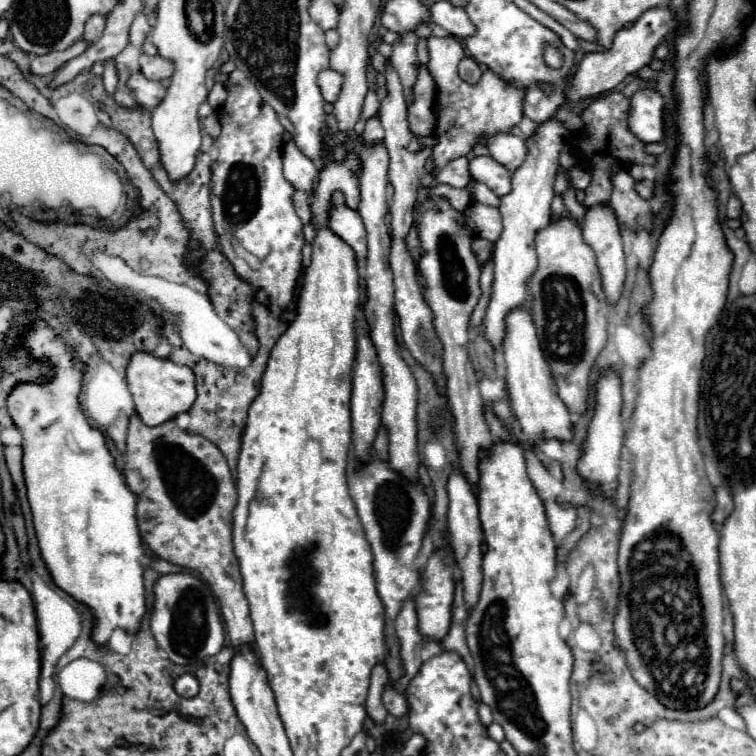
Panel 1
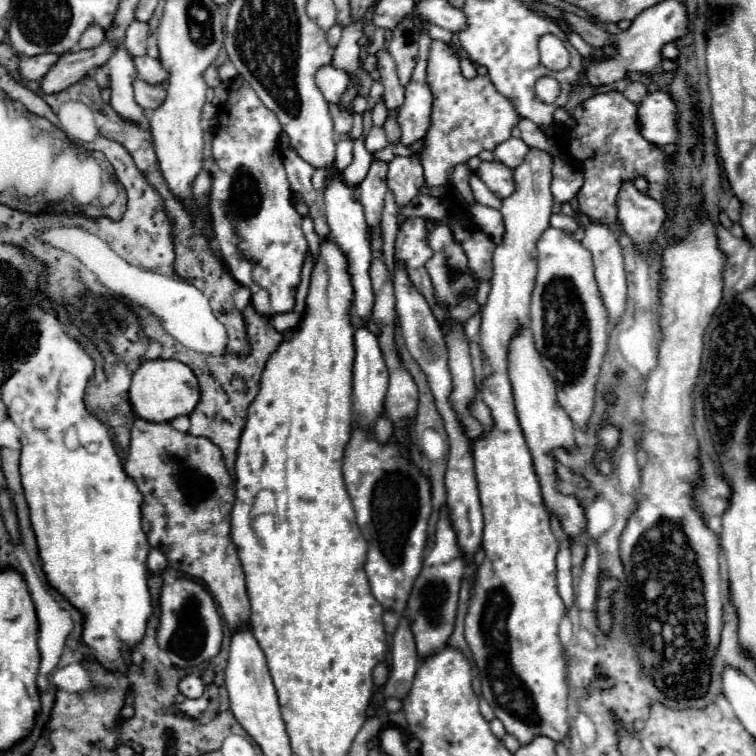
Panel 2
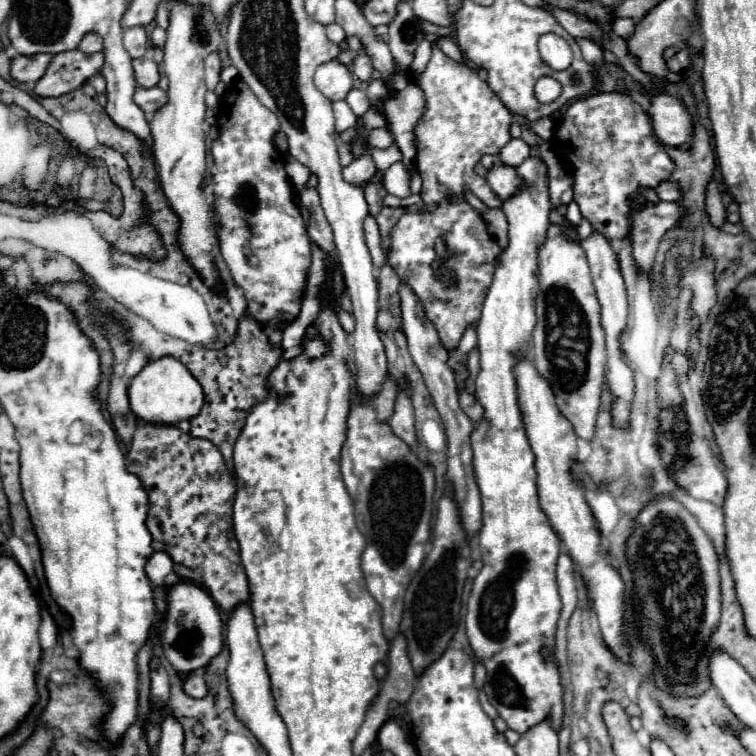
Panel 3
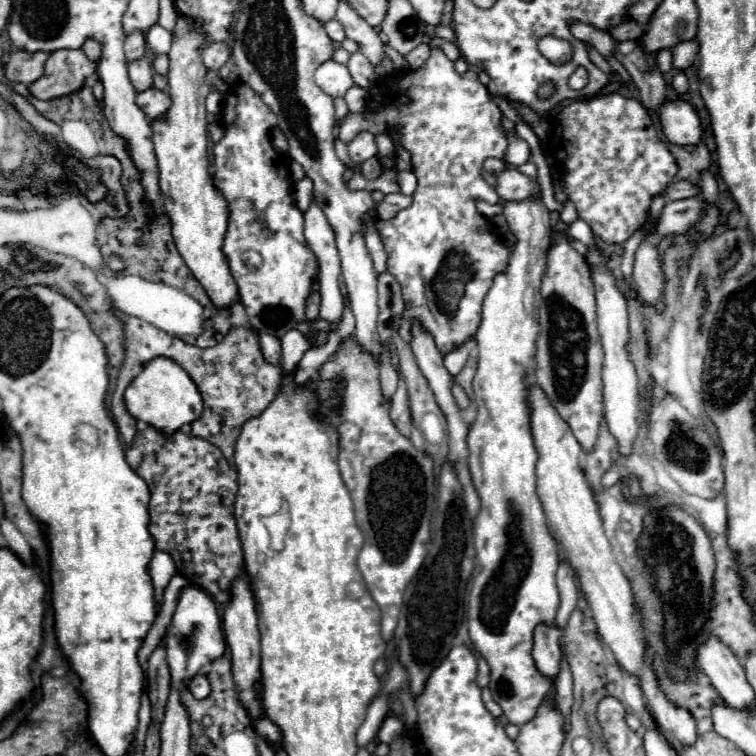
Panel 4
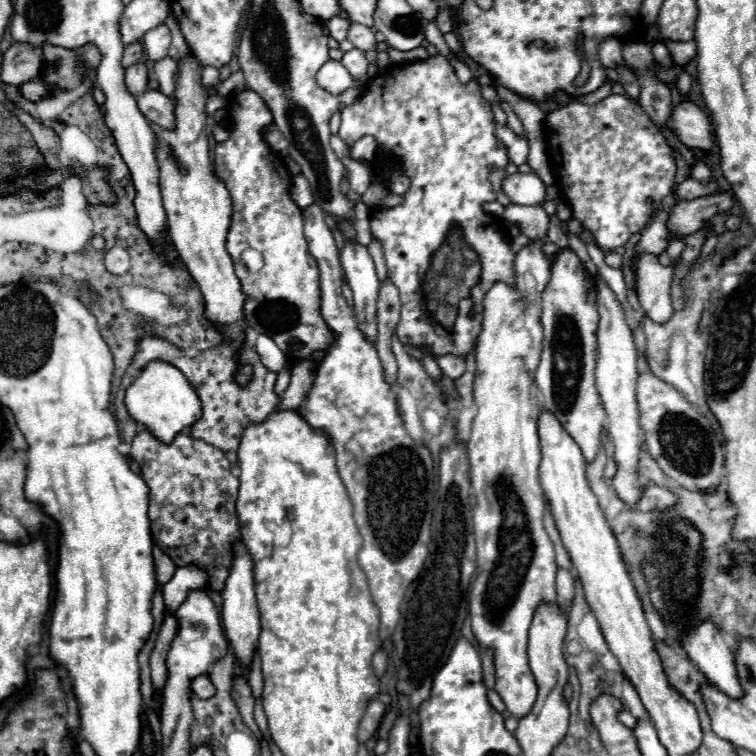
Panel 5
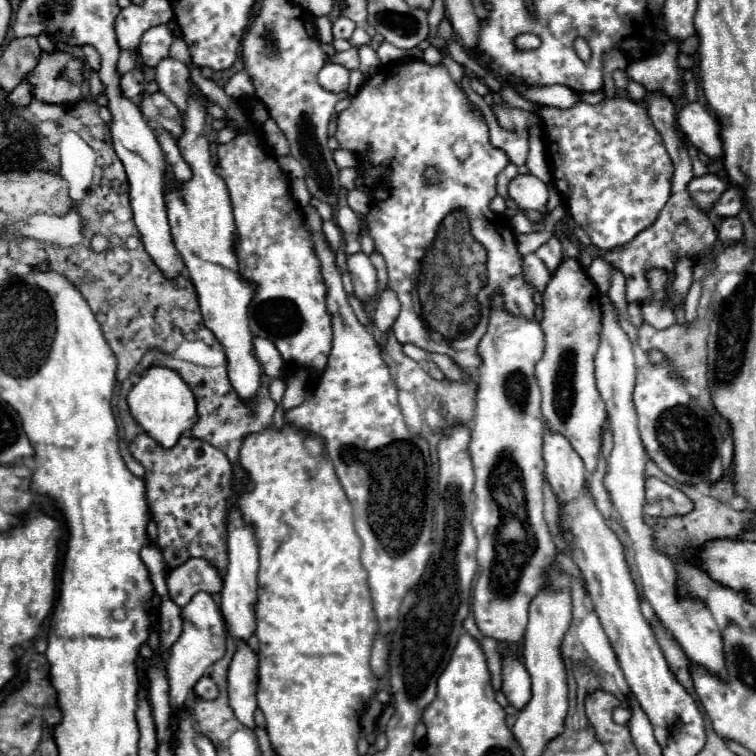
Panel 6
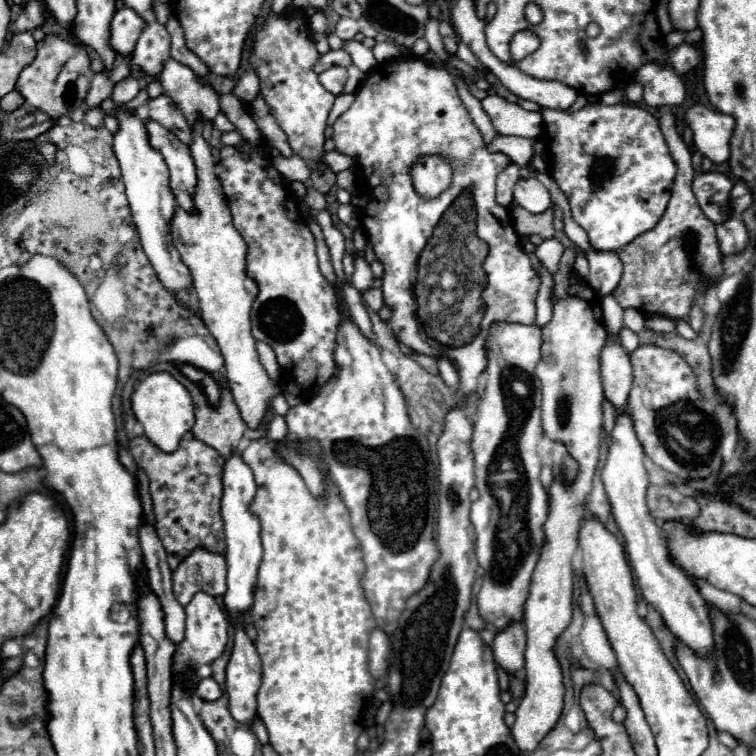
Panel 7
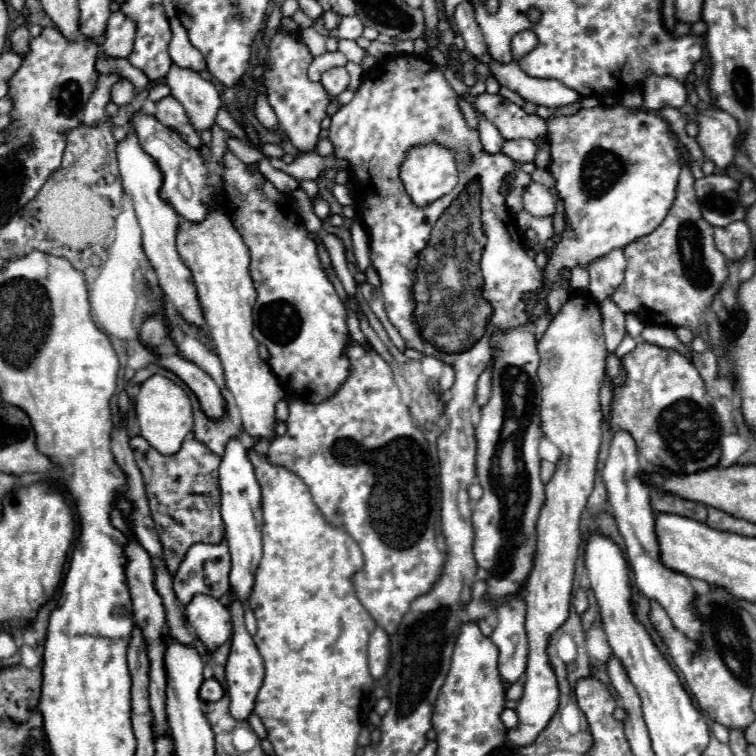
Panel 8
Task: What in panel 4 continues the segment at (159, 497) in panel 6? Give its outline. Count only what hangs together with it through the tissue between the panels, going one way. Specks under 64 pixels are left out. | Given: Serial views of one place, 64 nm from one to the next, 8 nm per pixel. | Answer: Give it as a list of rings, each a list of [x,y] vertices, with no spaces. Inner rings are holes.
[[[146,426],[136,434],[126,460],[150,488],[150,534],[156,548],[172,556],[178,572],[226,604],[230,584],[242,572],[244,558],[234,520],[238,482],[230,476],[220,448],[184,432],[166,438],[156,428]]]

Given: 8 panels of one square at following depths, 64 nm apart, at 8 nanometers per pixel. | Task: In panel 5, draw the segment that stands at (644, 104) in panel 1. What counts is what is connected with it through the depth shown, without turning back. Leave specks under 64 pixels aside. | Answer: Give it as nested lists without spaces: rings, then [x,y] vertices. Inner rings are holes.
[[[686,100],[674,108],[672,130],[692,150],[710,152],[714,146],[712,124],[710,124],[706,112],[690,100]]]

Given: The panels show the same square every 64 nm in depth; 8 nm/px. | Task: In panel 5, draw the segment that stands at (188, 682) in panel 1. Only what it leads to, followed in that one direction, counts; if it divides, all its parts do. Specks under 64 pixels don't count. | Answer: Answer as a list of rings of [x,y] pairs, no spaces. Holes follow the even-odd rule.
[[[202,674],[202,676],[198,676],[198,678],[192,682],[192,692],[194,692],[194,696],[198,696],[198,698],[212,698],[212,696],[216,694],[216,688],[214,688],[214,684],[210,682],[210,678],[208,678],[206,674]]]

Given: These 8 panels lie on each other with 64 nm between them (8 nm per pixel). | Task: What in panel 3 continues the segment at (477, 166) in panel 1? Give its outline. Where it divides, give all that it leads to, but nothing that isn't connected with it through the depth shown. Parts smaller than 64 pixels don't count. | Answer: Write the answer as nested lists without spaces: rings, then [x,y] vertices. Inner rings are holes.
[[[496,166],[492,170],[488,170],[488,176],[486,176],[490,188],[494,190],[494,194],[500,198],[500,200],[508,200],[512,198],[514,194],[518,194],[524,186],[522,178],[516,174],[516,170],[512,166]]]

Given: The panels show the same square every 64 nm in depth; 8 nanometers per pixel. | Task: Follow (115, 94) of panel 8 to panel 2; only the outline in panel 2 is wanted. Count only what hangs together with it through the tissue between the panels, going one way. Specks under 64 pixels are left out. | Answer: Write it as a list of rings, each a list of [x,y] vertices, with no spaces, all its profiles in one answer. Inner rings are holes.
[[[138,56],[138,58],[134,58],[134,64],[136,64],[136,70],[138,70],[138,78],[148,82],[148,84],[160,84],[168,78],[166,70],[162,68],[162,64],[156,58]]]

